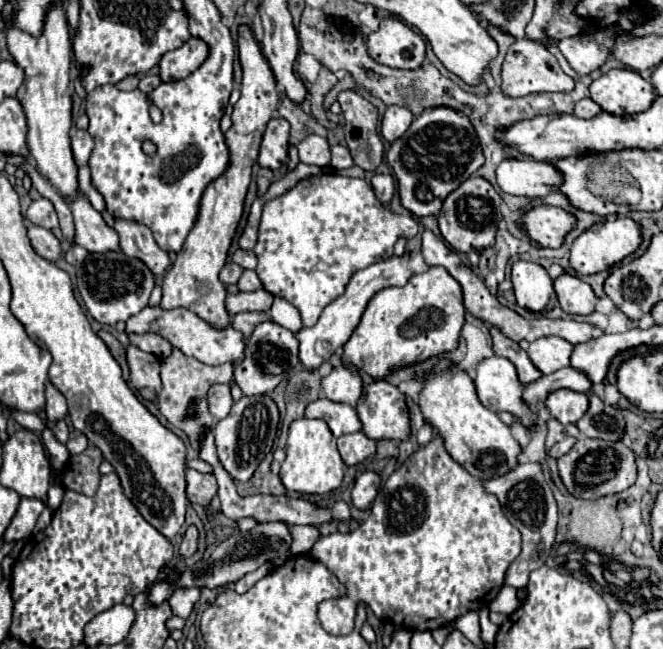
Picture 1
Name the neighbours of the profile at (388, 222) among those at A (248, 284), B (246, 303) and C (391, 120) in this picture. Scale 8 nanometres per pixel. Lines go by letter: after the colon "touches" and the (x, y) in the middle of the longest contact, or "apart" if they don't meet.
A: touches (258, 278)
B: touches (268, 291)
C: apart

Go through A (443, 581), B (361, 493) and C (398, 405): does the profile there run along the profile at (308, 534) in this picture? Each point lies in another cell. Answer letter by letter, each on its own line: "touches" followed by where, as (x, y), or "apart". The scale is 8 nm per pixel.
A: touches (314, 543)
B: apart
C: apart

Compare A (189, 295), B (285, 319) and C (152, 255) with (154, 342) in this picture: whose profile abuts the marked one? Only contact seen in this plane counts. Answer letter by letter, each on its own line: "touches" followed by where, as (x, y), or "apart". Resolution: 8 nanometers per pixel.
A: apart
B: apart
C: apart

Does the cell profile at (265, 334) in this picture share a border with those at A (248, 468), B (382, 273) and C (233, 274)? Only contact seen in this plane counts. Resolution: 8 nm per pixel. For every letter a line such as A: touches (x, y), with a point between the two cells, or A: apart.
A: touches (255, 395)
B: touches (297, 350)
C: apart

